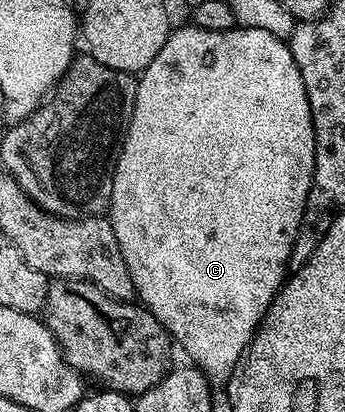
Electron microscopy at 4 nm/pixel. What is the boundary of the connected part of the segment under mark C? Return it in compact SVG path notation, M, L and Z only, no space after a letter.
M195 25L187 26L177 26L162 49L158 50L157 56L138 75L134 109L128 117L128 133L120 144L120 156L112 174L112 202L108 204L106 218L112 224L114 237L118 237L118 249L122 249L126 269L134 281L136 299L175 342L176 339L180 342L181 349L193 359L189 360L209 380L216 381L237 370L264 315L286 282L290 249L304 216L306 197L314 186L316 138L306 85L292 56L292 48L285 40L274 37L274 33L266 33L266 29L239 25L230 31L206 31Z

